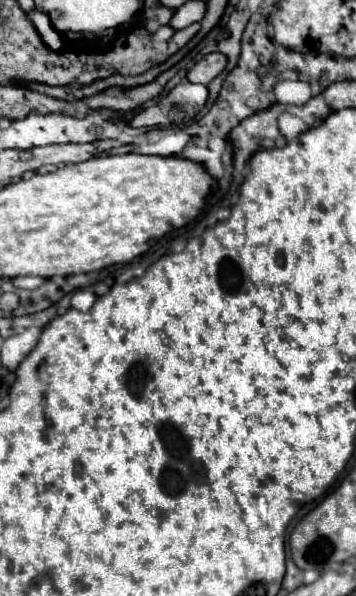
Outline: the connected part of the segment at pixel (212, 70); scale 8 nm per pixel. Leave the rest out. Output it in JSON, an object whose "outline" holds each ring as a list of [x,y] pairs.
{"outline":[[[210,53],[210,55],[202,57],[202,59],[188,71],[188,81],[208,85],[214,77],[218,77],[218,75],[224,71],[226,63],[228,63],[228,59],[226,59],[222,53]]]}

